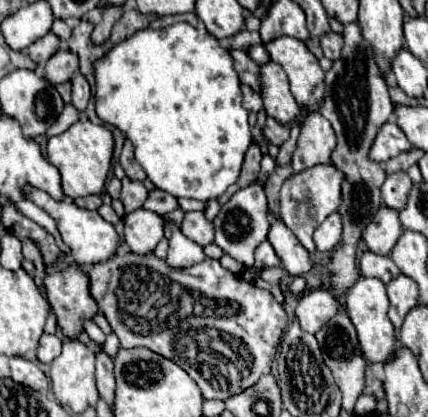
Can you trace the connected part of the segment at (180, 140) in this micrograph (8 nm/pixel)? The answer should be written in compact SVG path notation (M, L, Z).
M177 22L159 30L137 30L95 62L97 116L117 126L133 142L135 158L147 178L159 190L175 198L207 202L221 196L237 182L243 156L253 140L247 110L241 106L241 100L241 80L233 68L229 50L211 34L199 36L199 30L187 22Z

